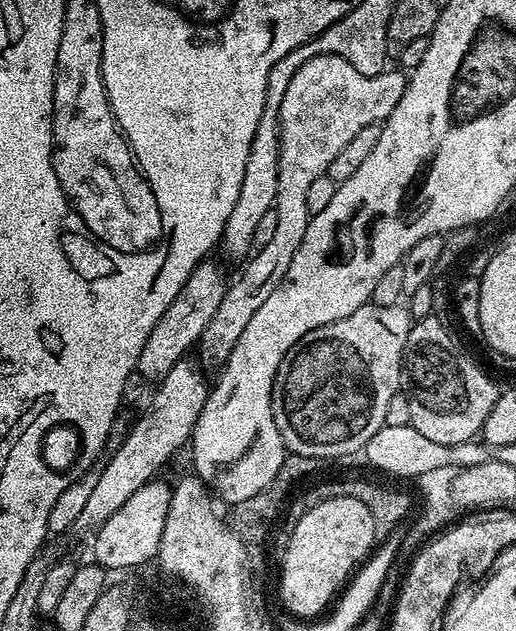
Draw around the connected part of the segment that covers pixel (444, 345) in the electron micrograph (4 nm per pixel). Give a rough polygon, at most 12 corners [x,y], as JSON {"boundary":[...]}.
{"boundary":[[431,314],[402,355],[409,425],[481,433],[500,388]]}

